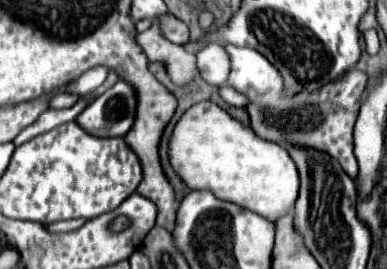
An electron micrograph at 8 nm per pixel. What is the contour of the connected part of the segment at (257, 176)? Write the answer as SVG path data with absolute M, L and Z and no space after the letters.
M214 102L194 104L180 118L180 122L174 128L172 140L170 140L170 162L172 162L174 170L180 174L180 178L188 184L188 188L212 190L218 198L236 202L238 206L244 206L256 214L262 214L270 222L276 222L282 216L286 216L294 208L294 202L298 198L300 178L298 178L296 164L292 162L286 148L278 146L276 142L256 136L250 130L250 126L244 126L242 122L234 120L230 114L226 114Z

